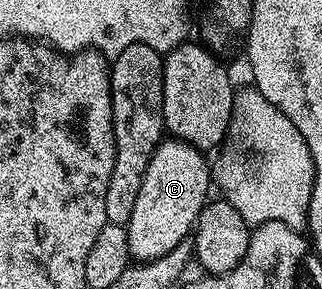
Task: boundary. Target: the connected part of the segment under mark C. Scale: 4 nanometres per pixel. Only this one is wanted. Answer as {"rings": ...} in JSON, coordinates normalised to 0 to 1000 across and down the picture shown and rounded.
{"rings":[[[509,481],[475,522],[463,578],[450,578],[450,619],[438,619],[438,661],[425,702],[413,702],[413,744],[401,744],[394,824],[401,869],[422,907],[484,903],[537,855],[596,817],[618,737],[649,692],[661,654],[661,585],[621,519],[587,495]]]}

